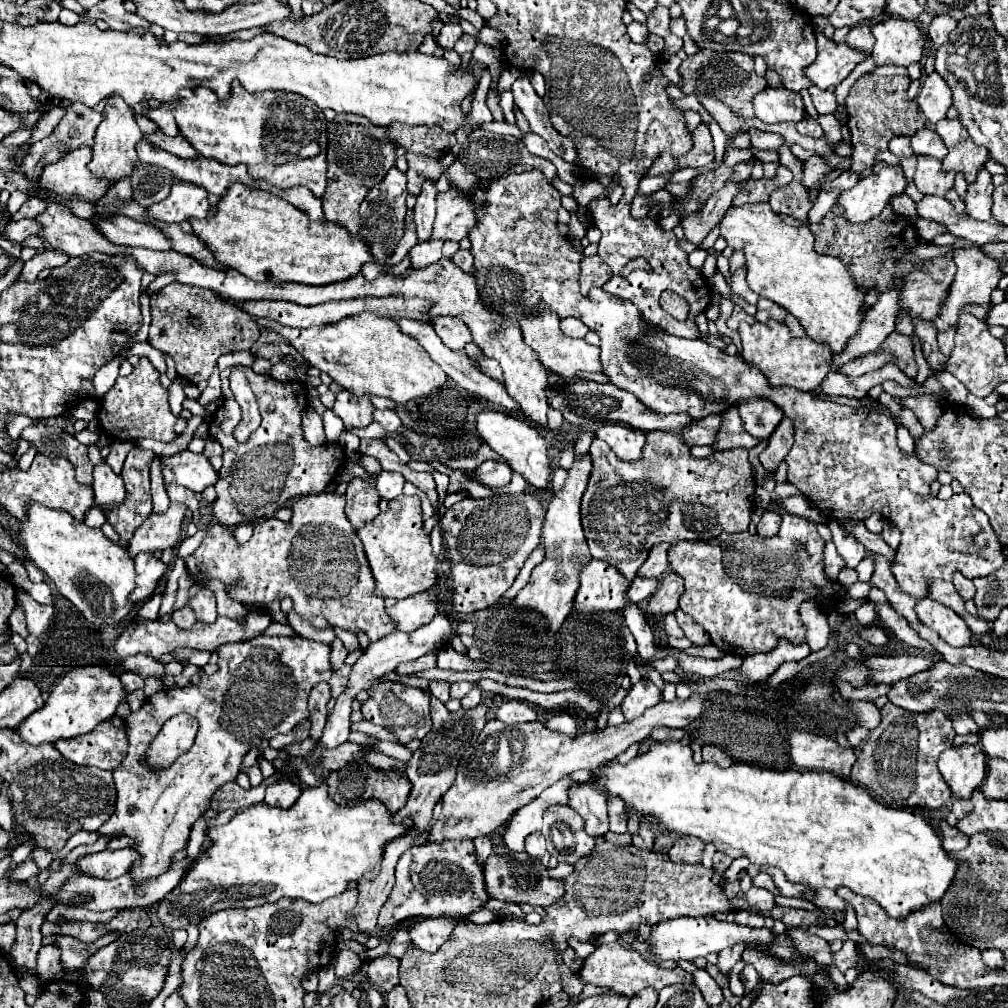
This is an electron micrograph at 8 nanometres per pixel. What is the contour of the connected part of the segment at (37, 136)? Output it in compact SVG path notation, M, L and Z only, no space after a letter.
M64 107L51 108L32 129L32 137L30 144L40 141L48 137L57 126L61 118L66 113Z

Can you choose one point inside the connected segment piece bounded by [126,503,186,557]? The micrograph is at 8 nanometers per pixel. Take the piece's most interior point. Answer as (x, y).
(158, 532)

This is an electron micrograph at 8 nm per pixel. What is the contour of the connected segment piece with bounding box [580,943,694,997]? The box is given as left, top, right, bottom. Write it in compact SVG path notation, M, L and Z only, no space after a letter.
M606 943L596 947L596 951L584 959L584 965L580 969L580 979L584 983L596 985L596 987L610 987L616 993L624 993L628 997L636 995L636 991L642 991L644 987L652 987L656 991L672 985L672 983L694 983L692 973L686 973L682 969L660 969L642 959L638 951L626 949L618 943Z

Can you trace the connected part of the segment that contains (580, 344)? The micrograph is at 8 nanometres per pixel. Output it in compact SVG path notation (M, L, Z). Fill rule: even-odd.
M542 305L538 307L538 311L530 319L522 319L520 321L520 329L522 329L522 335L524 335L524 343L534 349L534 353L538 355L542 365L552 369L552 371L556 371L558 375L562 375L566 379L572 379L580 371L604 373L602 361L600 361L600 347L588 345L584 339L570 339L570 337L566 337L560 331L558 315L548 311L548 309L544 309Z

